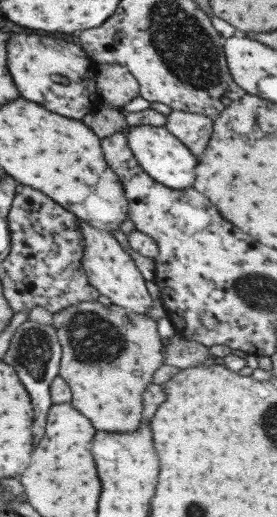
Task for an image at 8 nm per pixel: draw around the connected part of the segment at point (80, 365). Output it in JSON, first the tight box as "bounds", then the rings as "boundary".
{"bounds":[53,302,163,431],"boundary":[[[82,302],[54,314],[53,321],[61,345],[59,376],[65,380],[72,392],[71,404],[85,415],[95,429],[100,431],[136,431],[143,419],[143,393],[152,381],[152,375],[163,364],[162,341],[158,325],[146,315],[130,313],[126,308],[96,302]]]}

